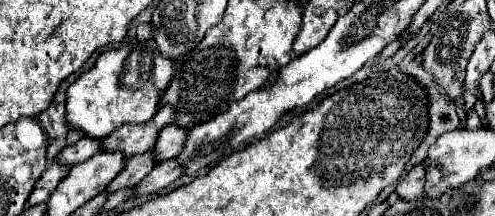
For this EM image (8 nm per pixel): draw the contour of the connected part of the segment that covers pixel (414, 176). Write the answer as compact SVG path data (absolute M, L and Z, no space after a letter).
M417 164L395 188L401 200L417 200L423 196L423 184L425 184L425 168L423 164Z

